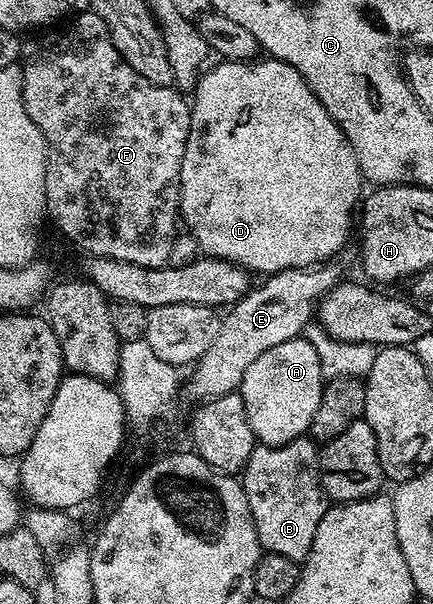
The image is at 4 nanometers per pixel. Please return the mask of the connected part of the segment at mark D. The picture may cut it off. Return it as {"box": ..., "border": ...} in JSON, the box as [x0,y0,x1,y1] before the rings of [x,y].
{"box":[179,57,365,276],"border":[[[270,57],[264,58],[264,63],[260,61],[248,61],[246,63],[229,63],[226,61],[216,62],[216,67],[212,66],[210,69],[204,70],[203,74],[199,76],[198,83],[193,88],[195,100],[190,100],[189,106],[191,109],[191,128],[189,129],[189,137],[185,141],[185,157],[181,161],[181,181],[179,182],[179,219],[185,226],[186,234],[191,235],[195,239],[196,248],[204,256],[213,259],[224,259],[230,263],[235,263],[239,267],[244,267],[249,273],[256,273],[255,271],[263,271],[264,276],[275,275],[278,271],[285,269],[297,269],[298,267],[313,267],[321,263],[325,263],[336,258],[335,254],[342,249],[347,243],[347,238],[351,235],[351,214],[356,214],[357,208],[361,203],[361,196],[364,194],[365,180],[359,171],[359,162],[353,153],[353,149],[349,145],[349,141],[345,137],[345,133],[341,133],[341,129],[337,125],[337,121],[333,121],[333,117],[325,109],[325,105],[321,105],[321,101],[317,101],[317,97],[309,89],[309,85],[303,80],[303,75],[297,73],[297,69],[293,69],[293,65],[289,65],[280,59],[272,59]]]}

